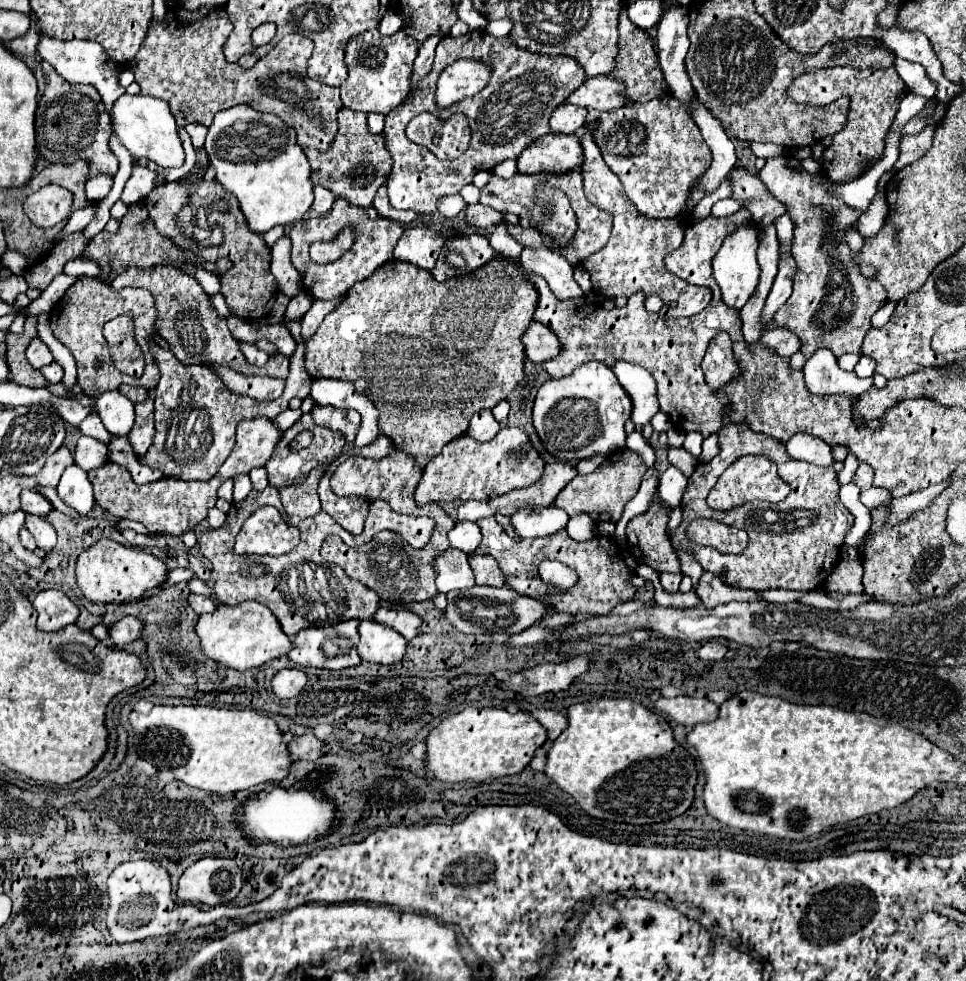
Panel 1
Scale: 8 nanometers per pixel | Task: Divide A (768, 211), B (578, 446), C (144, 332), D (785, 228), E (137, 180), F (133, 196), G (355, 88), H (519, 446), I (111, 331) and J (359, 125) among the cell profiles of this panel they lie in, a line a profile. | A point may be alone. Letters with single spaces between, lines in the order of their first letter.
A
B
C
D
E F
G
H
I
J

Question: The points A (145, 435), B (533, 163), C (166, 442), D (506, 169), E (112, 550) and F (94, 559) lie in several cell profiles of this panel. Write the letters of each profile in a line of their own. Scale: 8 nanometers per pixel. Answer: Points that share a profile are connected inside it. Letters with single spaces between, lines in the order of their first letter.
A
B
C
D
E F

